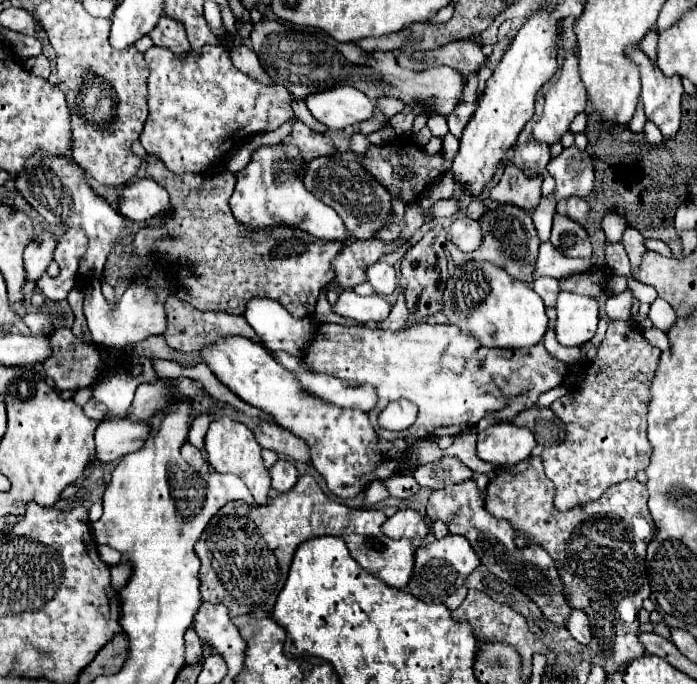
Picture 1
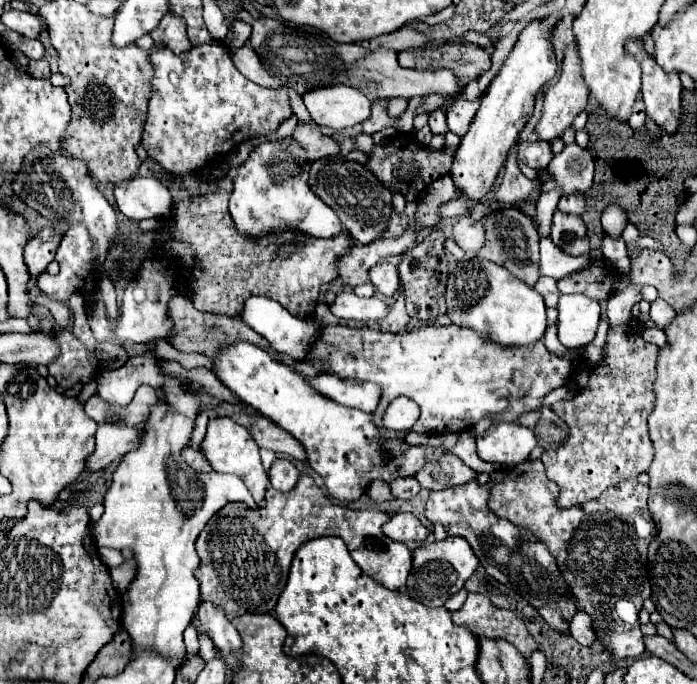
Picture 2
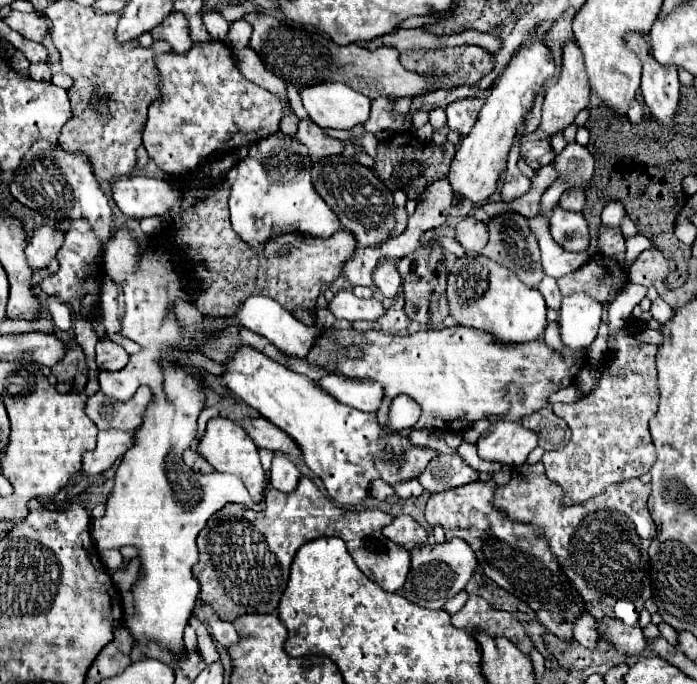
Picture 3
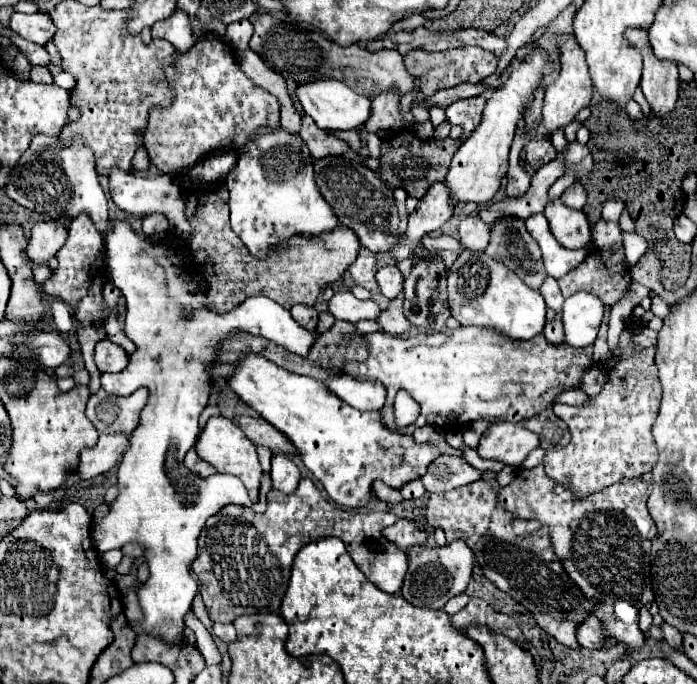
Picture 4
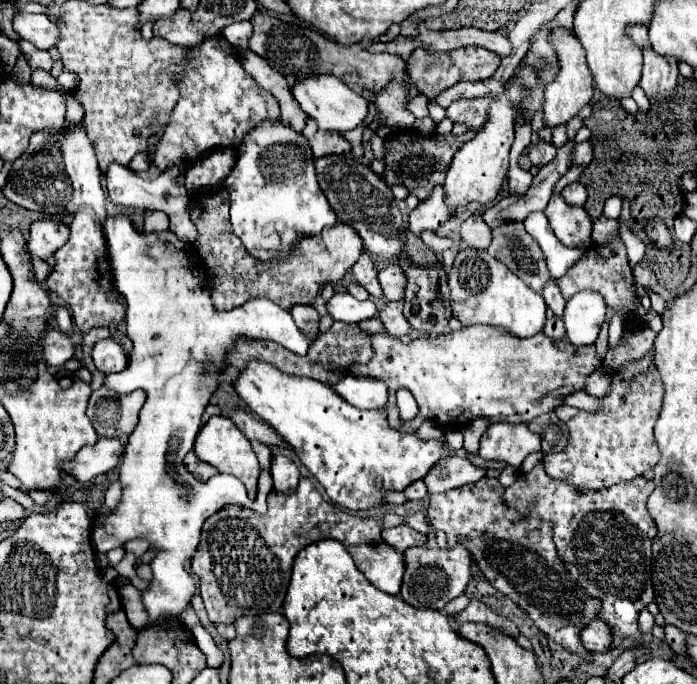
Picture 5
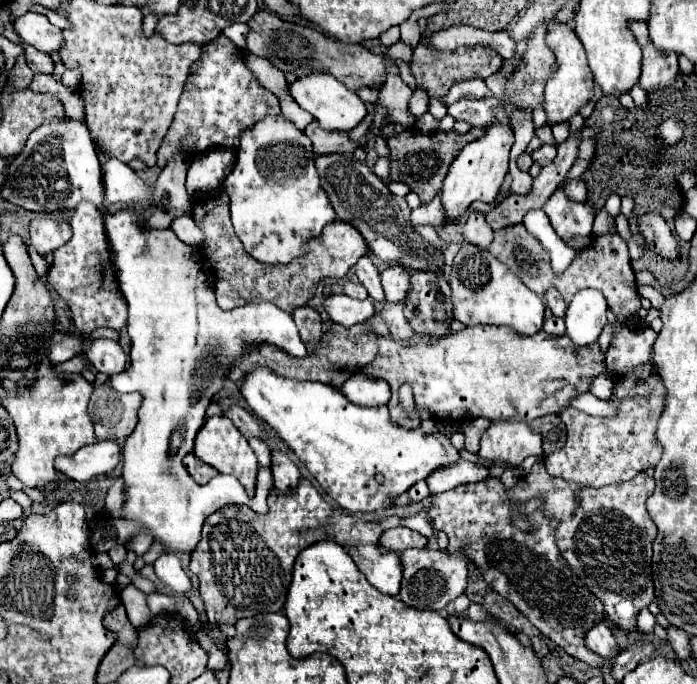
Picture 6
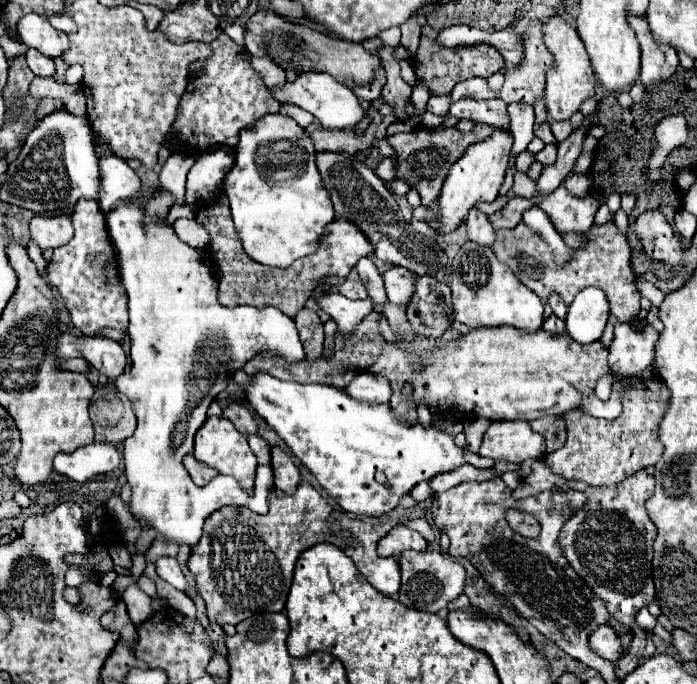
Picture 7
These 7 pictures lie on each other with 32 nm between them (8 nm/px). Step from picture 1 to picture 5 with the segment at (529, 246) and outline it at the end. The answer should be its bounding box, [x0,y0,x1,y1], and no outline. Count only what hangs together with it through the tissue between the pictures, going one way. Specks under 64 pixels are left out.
[486,222,550,292]

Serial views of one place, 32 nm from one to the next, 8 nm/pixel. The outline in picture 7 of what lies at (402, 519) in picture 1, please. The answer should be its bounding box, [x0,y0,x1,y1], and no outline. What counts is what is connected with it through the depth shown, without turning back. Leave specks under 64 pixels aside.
[378,526,428,556]

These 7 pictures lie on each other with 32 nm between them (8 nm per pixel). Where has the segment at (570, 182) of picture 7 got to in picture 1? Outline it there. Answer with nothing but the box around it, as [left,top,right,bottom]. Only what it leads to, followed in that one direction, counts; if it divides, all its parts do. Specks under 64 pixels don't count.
[556,198,590,226]

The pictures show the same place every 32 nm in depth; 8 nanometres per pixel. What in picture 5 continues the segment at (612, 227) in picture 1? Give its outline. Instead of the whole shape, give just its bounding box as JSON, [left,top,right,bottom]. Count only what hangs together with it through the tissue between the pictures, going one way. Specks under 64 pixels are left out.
[602,196,622,220]

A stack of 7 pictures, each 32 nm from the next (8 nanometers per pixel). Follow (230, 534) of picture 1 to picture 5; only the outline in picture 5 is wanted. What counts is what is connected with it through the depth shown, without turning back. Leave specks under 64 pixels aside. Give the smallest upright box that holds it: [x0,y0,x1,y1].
[192,478,406,624]

